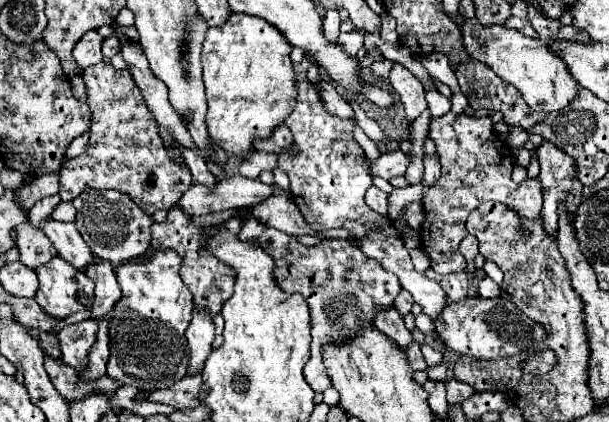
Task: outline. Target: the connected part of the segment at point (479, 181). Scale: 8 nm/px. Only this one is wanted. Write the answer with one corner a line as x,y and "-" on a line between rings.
447,113
443,117
431,119
429,137
437,145
441,161
441,179
435,187
429,187
423,197
425,221
421,225
421,243
431,257
431,267
441,273
466,271
467,263
459,253
459,243
467,235
465,221
469,213
479,207
483,201
505,203
519,211
523,217
539,217
543,207
543,191
539,177
529,177
523,183
511,179
513,171
513,151
497,139
493,133
491,117
471,117

